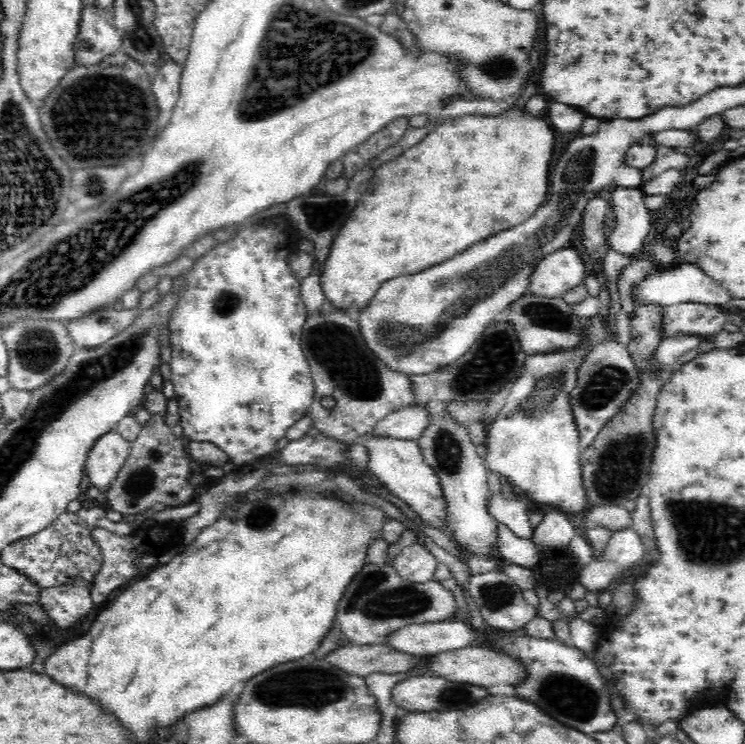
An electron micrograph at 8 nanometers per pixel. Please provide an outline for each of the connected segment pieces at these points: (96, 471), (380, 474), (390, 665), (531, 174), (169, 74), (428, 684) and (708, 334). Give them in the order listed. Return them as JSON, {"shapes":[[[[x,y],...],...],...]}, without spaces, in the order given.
{"shapes":[[[[115,428],[103,434],[94,443],[85,464],[90,483],[100,491],[108,490],[126,463],[131,446]]],[[[369,434],[364,438],[364,444],[370,452],[369,472],[386,485],[392,494],[404,500],[424,522],[446,533],[446,502],[442,485],[433,468],[426,463],[418,441]]],[[[350,642],[348,645],[332,650],[324,660],[348,674],[360,677],[373,672],[398,674],[408,672],[420,662],[421,657],[398,651],[386,644],[364,644]]],[[[522,98],[511,105],[514,108],[497,116],[454,117],[374,172],[364,200],[343,222],[344,226],[334,236],[328,258],[320,268],[320,282],[328,309],[344,311],[353,305],[362,310],[383,282],[420,273],[468,246],[494,236],[500,230],[510,230],[534,216],[549,194],[548,166],[556,136],[546,115],[534,117],[525,112]]],[[[169,59],[158,68],[158,74],[152,79],[153,95],[157,99],[160,112],[174,112],[180,92],[182,65]]],[[[417,675],[411,676],[397,682],[394,686],[391,697],[392,702],[398,707],[402,714],[406,712],[430,712],[430,710],[438,710],[438,712],[446,712],[446,710],[458,710],[458,708],[466,708],[482,698],[486,698],[488,692],[480,686],[472,686],[466,682],[452,682],[444,677]]],[[[680,303],[662,310],[662,339],[676,335],[696,335],[711,339],[722,330],[727,315],[717,305]]]]}

